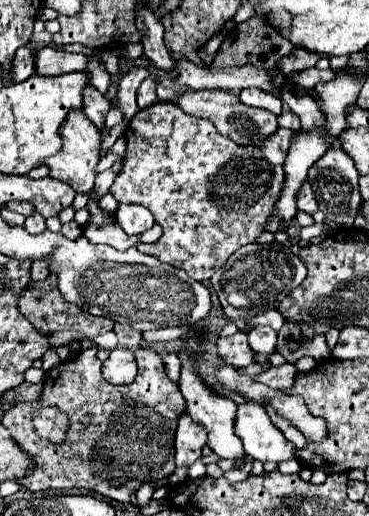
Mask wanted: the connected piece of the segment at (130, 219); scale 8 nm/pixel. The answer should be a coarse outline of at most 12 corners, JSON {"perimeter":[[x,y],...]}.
{"perimeter":[[121,203],[117,223],[127,235],[153,227],[153,215],[139,205]]}

